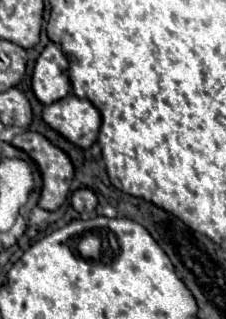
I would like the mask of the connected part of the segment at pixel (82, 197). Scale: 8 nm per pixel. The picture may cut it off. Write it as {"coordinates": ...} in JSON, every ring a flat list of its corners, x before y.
{"coordinates":[[81,188,76,190,73,193,73,197,71,197,71,203,73,203,73,207,75,207,75,211,81,211,81,207,85,205,85,211,83,213,91,213,91,211,95,211,95,205,97,205,97,197,95,197,95,193,88,188]]}

